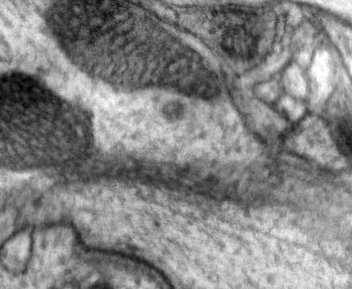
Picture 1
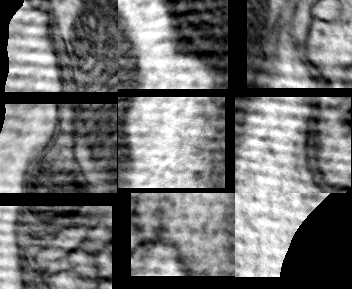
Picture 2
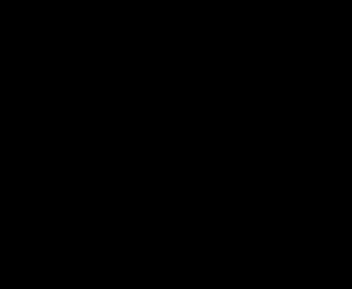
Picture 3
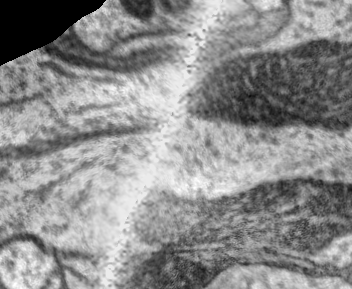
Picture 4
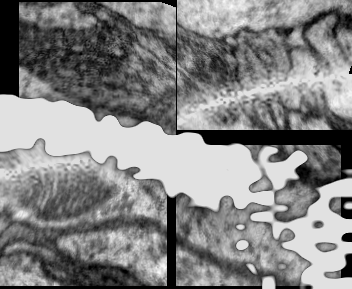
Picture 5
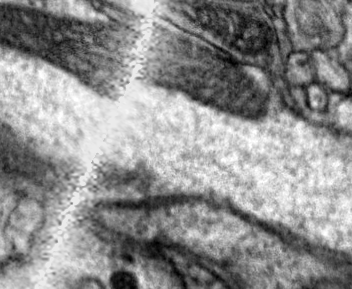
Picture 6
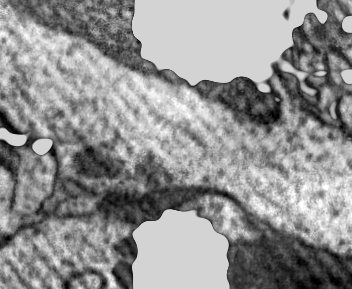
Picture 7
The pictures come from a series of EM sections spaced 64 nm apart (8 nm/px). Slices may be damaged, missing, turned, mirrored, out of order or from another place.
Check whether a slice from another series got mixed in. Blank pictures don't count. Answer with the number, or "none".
none

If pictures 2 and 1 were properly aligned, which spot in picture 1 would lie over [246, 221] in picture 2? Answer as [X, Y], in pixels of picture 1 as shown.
[245, 243]

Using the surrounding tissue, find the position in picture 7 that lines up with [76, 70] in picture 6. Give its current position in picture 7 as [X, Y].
[96, 41]

